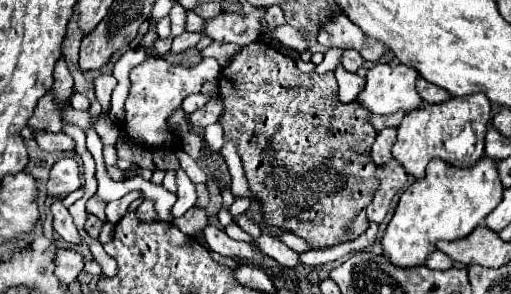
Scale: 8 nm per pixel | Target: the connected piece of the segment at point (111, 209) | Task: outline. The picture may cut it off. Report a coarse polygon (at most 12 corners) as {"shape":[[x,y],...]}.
{"shape":[[132,191],[122,199],[106,205],[110,223],[122,219],[132,201],[142,197],[142,191]]}

